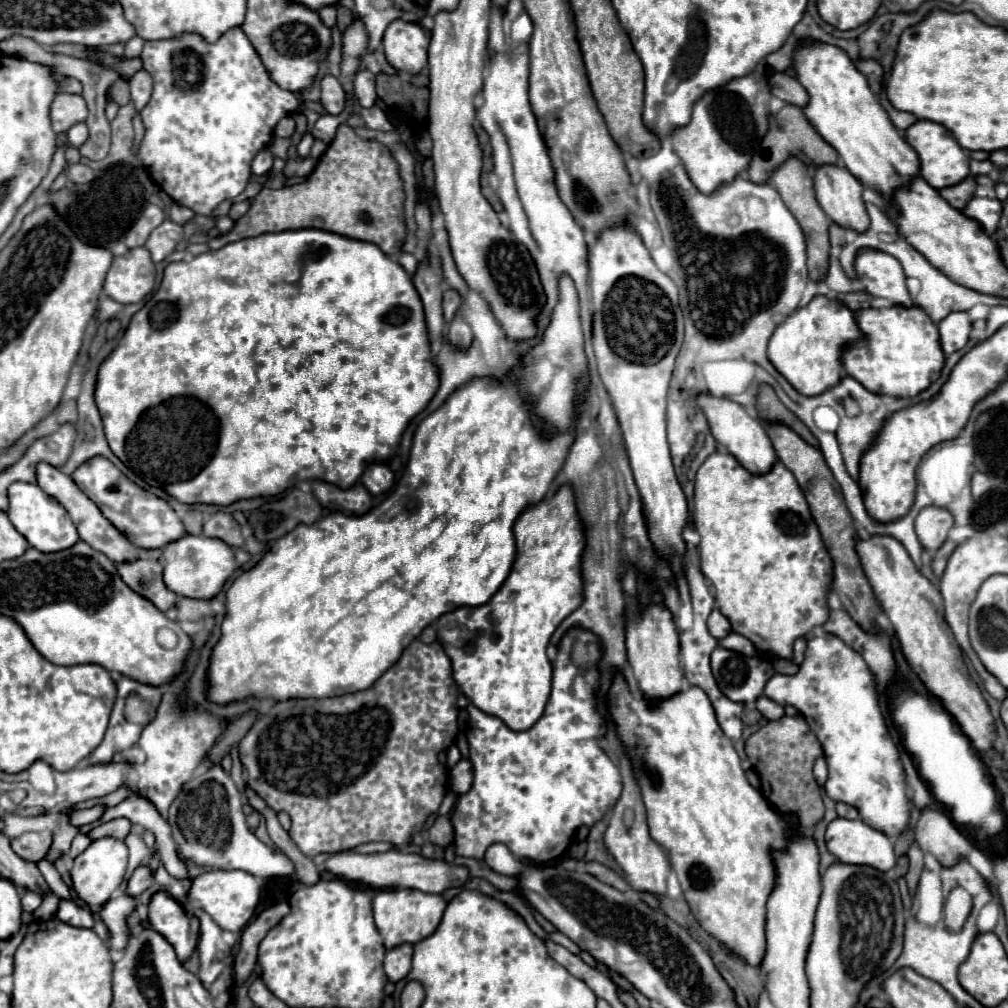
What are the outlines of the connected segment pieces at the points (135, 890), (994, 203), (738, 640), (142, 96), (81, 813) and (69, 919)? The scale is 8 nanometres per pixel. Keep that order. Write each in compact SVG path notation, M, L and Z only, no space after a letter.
M141 864L133 876L129 878L129 886L125 890L125 894L129 896L139 896L141 892L145 892L147 888L153 886L153 870L147 864Z
M973 198L963 210L969 218L977 220L987 234L993 234L1001 218L1001 202L995 198Z
M737 632L727 634L727 638L721 640L721 646L727 648L727 650L735 650L735 652L739 652L739 654L755 656L755 648L753 648L751 640L747 640L745 636L741 636L741 634L737 634Z
M141 68L129 78L129 86L131 86L131 102L137 106L137 110L141 110L151 98L151 90L153 90L151 74L147 74L147 70Z
M97 804L93 808L83 808L83 810L67 810L67 816L69 816L69 822L71 826L85 826L85 824L93 824L97 822L105 812L105 806L103 804Z
M61 900L57 914L59 920L75 926L75 928L93 928L93 916L87 908L75 904L73 900Z

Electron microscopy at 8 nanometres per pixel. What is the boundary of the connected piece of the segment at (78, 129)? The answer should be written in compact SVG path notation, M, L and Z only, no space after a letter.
M81 122L81 124L75 124L75 126L67 132L67 140L69 140L69 144L75 146L75 148L79 148L87 138L89 138L89 130L87 130L87 126L85 126L83 122Z

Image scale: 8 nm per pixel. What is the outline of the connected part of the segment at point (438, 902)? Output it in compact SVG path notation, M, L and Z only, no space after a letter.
M397 888L397 890L381 890L373 898L373 914L375 924L379 928L381 940L385 948L399 946L403 942L419 942L435 932L435 928L441 922L443 910L447 908L447 900L441 894L425 894L421 890L409 890L409 888Z

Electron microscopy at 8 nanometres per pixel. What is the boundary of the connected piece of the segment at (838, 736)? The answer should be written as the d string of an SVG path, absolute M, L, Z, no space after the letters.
M823 634L819 638L807 640L805 660L799 672L795 676L773 676L771 682L767 682L763 694L781 706L795 706L803 714L805 722L811 726L811 732L819 738L829 768L825 792L831 800L845 802L857 808L865 824L883 832L889 838L907 830L911 816L911 800L907 796L905 770L899 758L899 750L889 736L883 712L879 708L875 676L859 652L843 644L833 634Z

